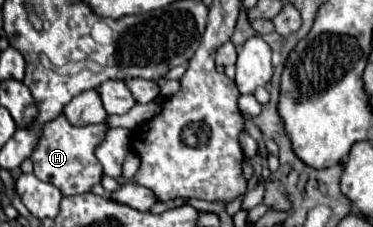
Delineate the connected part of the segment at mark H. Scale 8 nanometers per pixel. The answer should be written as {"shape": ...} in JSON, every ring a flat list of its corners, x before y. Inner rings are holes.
{"shape":[[59,115,57,119,43,127,39,147,31,155,31,161,35,165,35,177,47,183,55,183,55,187,59,187,63,195,87,193,95,183,101,181,103,175,103,167,99,167,99,161,95,159,95,147,103,141,105,133,107,133,105,123,75,127,63,115]]}

